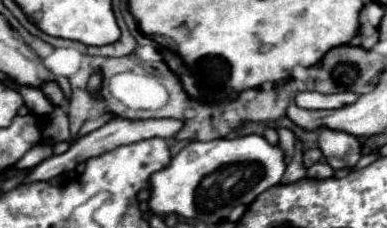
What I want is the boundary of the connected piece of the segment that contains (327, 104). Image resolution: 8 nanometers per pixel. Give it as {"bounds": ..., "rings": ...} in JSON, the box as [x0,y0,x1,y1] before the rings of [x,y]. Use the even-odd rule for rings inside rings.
{"bounds":[294,91,358,109],"rings":[[[298,91],[294,97],[294,103],[302,109],[338,109],[344,105],[350,105],[358,99],[354,93],[332,93],[324,95],[318,91]]]}

